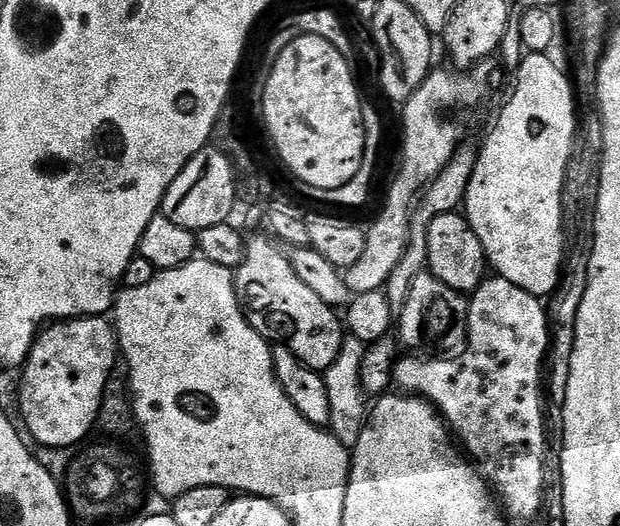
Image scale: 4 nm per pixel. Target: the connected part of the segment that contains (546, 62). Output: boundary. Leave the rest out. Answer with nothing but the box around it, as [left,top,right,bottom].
[465,53,577,297]

